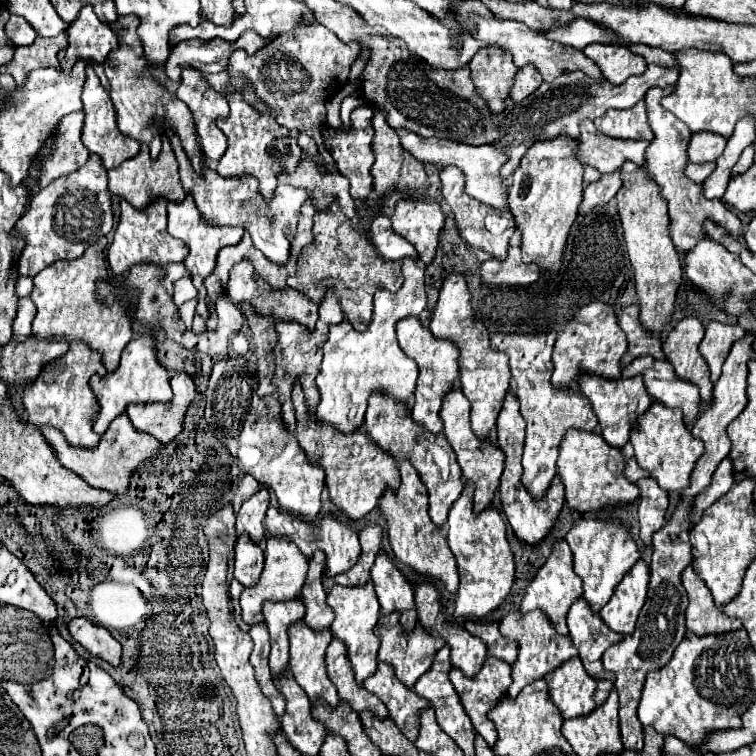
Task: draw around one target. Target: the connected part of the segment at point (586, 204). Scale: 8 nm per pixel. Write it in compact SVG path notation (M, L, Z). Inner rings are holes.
M620 172L604 174L602 180L598 180L594 184L588 184L586 190L584 190L584 200L580 204L580 216L586 216L596 206L602 206L602 204L610 202L616 196L616 192L620 190L620 186L622 186Z

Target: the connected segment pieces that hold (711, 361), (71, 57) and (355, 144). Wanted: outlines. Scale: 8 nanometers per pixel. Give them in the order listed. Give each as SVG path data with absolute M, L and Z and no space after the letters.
M710 322L706 328L706 336L700 344L700 352L704 356L704 360L710 366L710 380L718 382L720 374L722 374L722 364L730 352L730 346L740 340L746 332L740 326L728 326L728 324L720 324L720 322Z
M84 6L80 10L78 20L74 20L66 32L68 32L68 46L60 58L60 66L64 70L70 70L70 66L74 66L76 60L94 60L94 62L102 64L106 60L106 56L118 46L118 38L114 34L114 30L108 24L102 24L90 6Z
M364 104L356 110L352 110L352 130L350 132L344 132L344 130L330 130L328 126L322 128L322 138L324 138L324 144L326 148L330 150L330 154L334 156L336 160L336 168L342 176L346 176L350 180L350 194L354 200L366 200L368 194L372 192L372 174L370 174L370 168L374 164L374 154L372 154L372 136L374 136L374 130L372 130L372 106L370 104Z

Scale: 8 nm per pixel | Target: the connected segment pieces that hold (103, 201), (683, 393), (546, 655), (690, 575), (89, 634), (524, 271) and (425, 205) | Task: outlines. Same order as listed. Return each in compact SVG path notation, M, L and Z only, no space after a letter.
M92 154L76 172L56 178L30 200L30 210L16 222L14 234L26 240L18 260L18 274L34 278L46 266L58 260L80 258L88 246L98 242L112 230L108 176L102 160Z
M652 356L636 358L622 370L622 376L628 378L636 374L644 376L646 390L652 398L660 400L668 408L682 408L686 424L694 424L698 420L698 412L702 406L698 386L678 378L668 360L654 360Z
M514 610L510 614L506 614L500 622L500 632L506 638L512 638L518 642L518 658L512 664L512 686L508 690L508 696L514 698L520 694L520 690L538 680L544 678L548 672L552 672L554 668L562 666L566 660L570 660L572 656L578 654L578 650L574 650L574 644L570 642L570 636L562 636L554 630L554 626L550 626L550 618L546 618L546 614L542 614L542 610L532 610L522 614L520 610Z
M686 566L682 572L682 584L688 592L688 610L686 610L686 628L696 632L698 636L712 634L712 632L726 632L726 630L738 630L742 628L742 622L738 618L730 618L724 614L722 606L714 604L714 598L706 584L702 584L702 578L694 572L692 566Z
M78 616L68 622L68 630L76 642L80 642L90 654L104 658L112 666L120 664L122 646L120 642L102 626L94 626L86 618Z
M510 246L504 260L488 260L482 263L484 284L518 284L528 286L540 278L540 270L534 264L522 262L520 246Z
M400 200L394 208L392 228L418 250L418 258L430 264L438 246L438 236L444 228L446 214L438 202Z

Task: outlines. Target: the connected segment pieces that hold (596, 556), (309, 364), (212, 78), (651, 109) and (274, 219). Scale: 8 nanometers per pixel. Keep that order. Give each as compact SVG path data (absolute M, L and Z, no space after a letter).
M580 518L566 534L566 540L574 552L574 572L584 582L584 598L588 600L592 610L598 612L610 600L616 584L624 578L624 574L638 562L640 550L630 536L630 530L616 518Z
M326 290L322 302L320 302L320 316L316 322L314 330L308 330L306 326L298 324L298 322L276 322L276 332L278 332L278 344L274 348L276 354L276 372L272 378L272 384L278 390L278 402L282 402L282 418L286 420L286 426L290 432L294 432L296 428L296 418L294 418L294 408L290 402L290 390L292 390L292 382L300 380L302 388L304 388L304 396L306 396L306 404L310 408L310 412L314 414L320 394L316 388L316 376L320 370L320 362L322 362L322 346L328 338L328 328L332 324L340 324L344 320L342 308L338 306L338 298L334 298L334 290Z
M228 70L220 72L220 74L206 74L206 80L214 86L214 90L222 92L222 90L230 90L230 76L228 76Z
M666 86L666 88L652 88L648 90L644 102L648 104L648 122L654 130L654 140L646 150L646 160L648 160L648 172L654 178L654 182L660 186L660 194L668 204L668 214L670 214L670 236L676 248L680 248L682 252L688 252L700 238L704 238L704 228L702 222L706 218L710 218L712 222L724 226L730 234L738 236L742 240L742 222L738 220L736 214L732 214L722 200L714 198L702 198L702 184L698 182L690 182L690 178L686 178L684 168L688 162L688 142L692 132L678 120L674 118L674 114L670 114L668 110L662 108L660 100L666 94L672 94L674 86Z
M168 130L166 134L180 164L182 186L188 194L194 196L202 216L216 226L244 226L250 232L254 246L262 250L264 256L268 256L272 262L284 264L290 256L290 242L286 238L285 231L295 234L300 206L308 200L306 190L294 188L290 184L278 184L274 190L274 198L260 198L262 194L258 194L258 182L254 182L254 178L222 178L208 164L204 164L202 174L198 174L190 166L190 160L174 130Z

